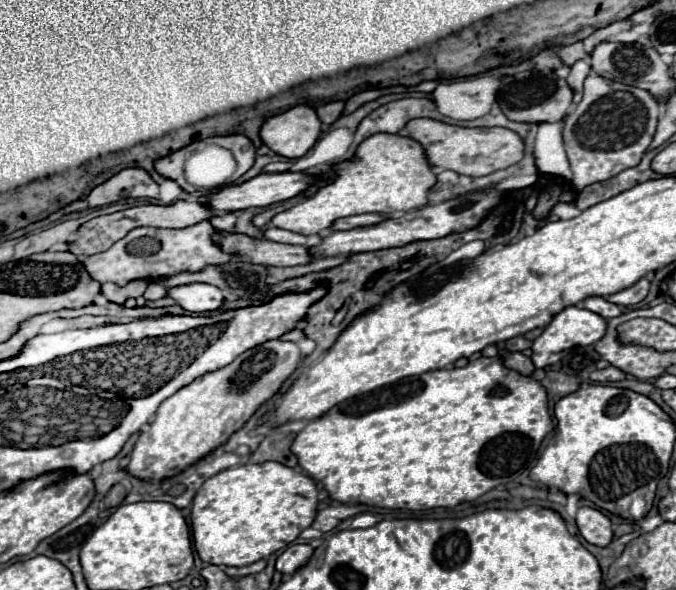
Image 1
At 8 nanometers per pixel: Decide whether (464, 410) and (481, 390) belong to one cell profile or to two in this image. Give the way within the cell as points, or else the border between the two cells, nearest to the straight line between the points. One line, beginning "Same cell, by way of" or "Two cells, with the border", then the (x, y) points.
Same cell, by way of (471, 401)

